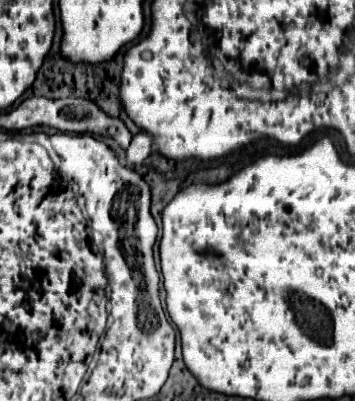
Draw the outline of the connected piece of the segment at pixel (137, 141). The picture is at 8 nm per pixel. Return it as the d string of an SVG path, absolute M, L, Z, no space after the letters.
M140 132L132 138L132 144L126 150L126 158L132 166L142 164L152 152L152 136L148 136L146 132Z

